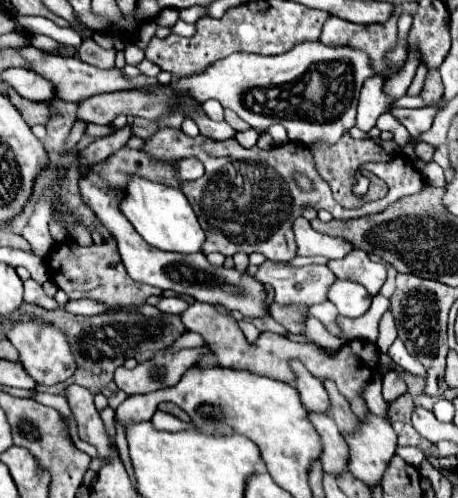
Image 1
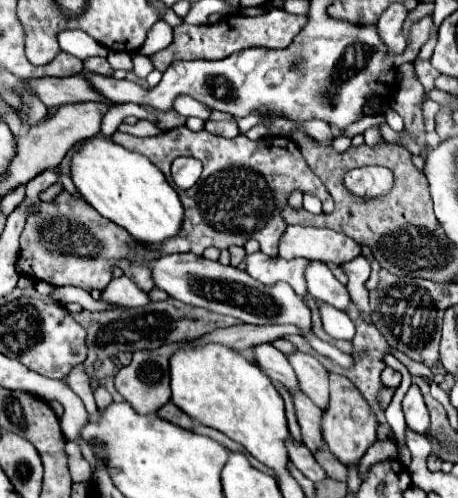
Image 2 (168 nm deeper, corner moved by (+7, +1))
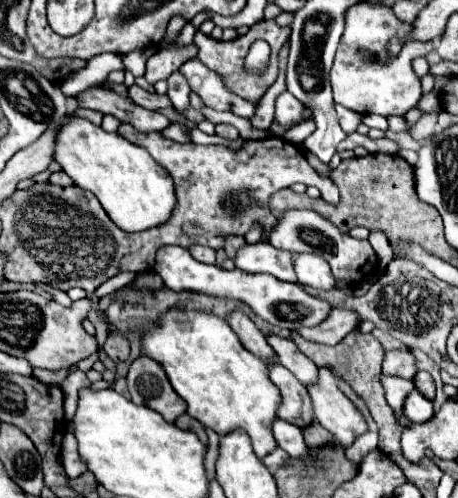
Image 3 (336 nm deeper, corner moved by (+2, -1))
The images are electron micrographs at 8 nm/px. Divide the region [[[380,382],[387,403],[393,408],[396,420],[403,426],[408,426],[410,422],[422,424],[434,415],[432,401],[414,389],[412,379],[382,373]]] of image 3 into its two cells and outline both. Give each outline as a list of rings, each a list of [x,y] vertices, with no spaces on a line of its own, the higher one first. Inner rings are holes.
[[[382,373],[380,382],[383,385],[387,403],[393,408],[396,420],[403,426],[408,426],[410,420],[405,417],[403,406],[410,392],[415,390],[412,379]]]
[[[412,391],[405,399],[403,413],[410,422],[422,424],[434,415],[432,401],[425,398],[419,391]]]

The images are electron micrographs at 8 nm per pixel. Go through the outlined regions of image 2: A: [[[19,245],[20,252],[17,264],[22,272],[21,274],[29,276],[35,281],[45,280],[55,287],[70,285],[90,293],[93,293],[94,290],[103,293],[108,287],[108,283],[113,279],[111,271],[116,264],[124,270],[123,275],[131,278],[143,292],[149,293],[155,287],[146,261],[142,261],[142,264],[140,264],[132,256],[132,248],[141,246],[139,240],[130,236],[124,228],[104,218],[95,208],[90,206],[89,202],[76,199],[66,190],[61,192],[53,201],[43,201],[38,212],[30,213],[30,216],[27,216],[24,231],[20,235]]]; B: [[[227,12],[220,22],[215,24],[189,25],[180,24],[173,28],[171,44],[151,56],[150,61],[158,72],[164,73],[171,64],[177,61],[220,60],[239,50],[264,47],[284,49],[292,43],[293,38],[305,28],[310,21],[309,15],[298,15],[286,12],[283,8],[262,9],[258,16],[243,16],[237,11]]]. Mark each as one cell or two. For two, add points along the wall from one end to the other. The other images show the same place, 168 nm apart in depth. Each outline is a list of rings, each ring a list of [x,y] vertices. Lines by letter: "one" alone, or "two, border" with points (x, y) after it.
A: one
B: one

